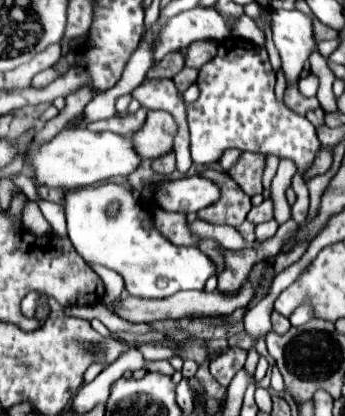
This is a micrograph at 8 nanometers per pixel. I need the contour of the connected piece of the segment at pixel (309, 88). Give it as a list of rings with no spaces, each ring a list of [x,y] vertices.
[[[308,74],[306,78],[300,78],[298,81],[298,88],[305,97],[314,97],[318,90],[318,76],[316,74]]]

